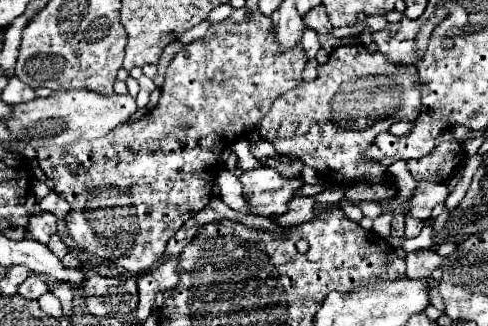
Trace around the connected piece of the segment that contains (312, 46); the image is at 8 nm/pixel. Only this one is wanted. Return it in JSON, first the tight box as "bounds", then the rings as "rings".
{"bounds":[303,30,321,60],"rings":[[[305,30],[305,34],[303,34],[303,48],[305,48],[305,52],[307,52],[307,56],[313,60],[315,58],[315,54],[319,52],[319,48],[321,48],[321,44],[319,44],[319,34],[315,32],[315,30]]]}

